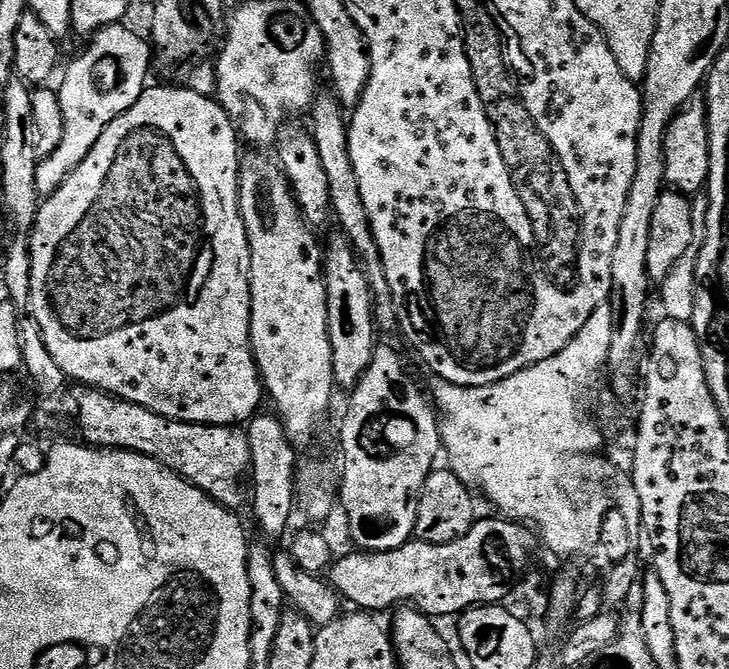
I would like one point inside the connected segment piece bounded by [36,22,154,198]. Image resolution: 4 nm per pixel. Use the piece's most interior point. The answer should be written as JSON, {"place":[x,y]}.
{"place":[111,75]}

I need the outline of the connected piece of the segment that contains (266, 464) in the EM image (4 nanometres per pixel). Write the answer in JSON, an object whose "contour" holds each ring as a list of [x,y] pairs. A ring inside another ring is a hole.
{"contour":[[[257,414],[248,421],[246,431],[248,441],[250,442],[250,481],[252,480],[252,496],[250,492],[250,504],[252,500],[252,512],[256,515],[256,524],[268,536],[280,536],[288,528],[288,523],[292,520],[292,511],[295,513],[298,508],[296,499],[296,477],[298,475],[298,463],[296,464],[296,455],[298,449],[296,445],[290,442],[290,438],[284,429],[284,423],[280,417],[275,414]]]}

